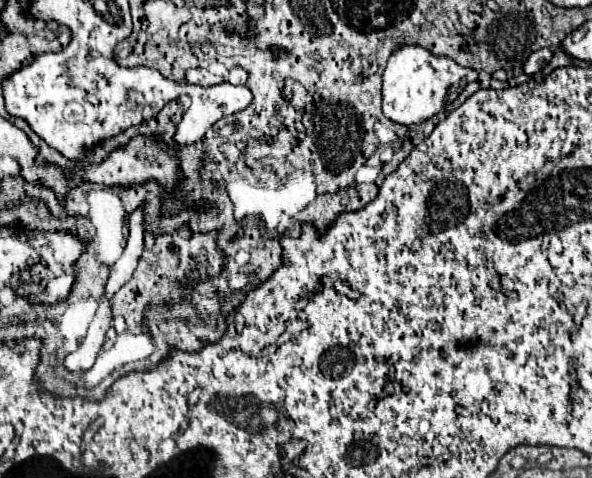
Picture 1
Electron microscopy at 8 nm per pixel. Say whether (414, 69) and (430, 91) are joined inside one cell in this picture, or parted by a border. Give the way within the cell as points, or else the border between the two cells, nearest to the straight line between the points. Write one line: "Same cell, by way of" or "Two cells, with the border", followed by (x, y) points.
Same cell, by way of (414, 78)

